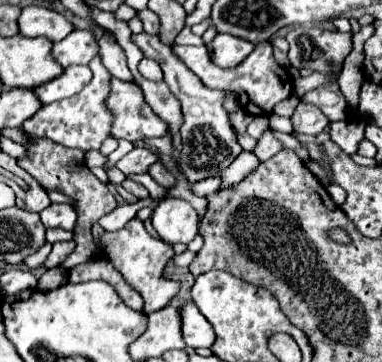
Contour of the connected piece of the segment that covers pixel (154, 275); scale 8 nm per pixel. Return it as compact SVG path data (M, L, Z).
M132 218L123 229L119 230L117 234L107 232L101 240L103 250L107 252L107 256L111 258L113 266L121 272L121 276L143 296L145 300L145 312L155 312L161 310L179 290L179 282L171 282L161 278L161 272L167 264L167 260L173 258L173 248L171 244L157 240L153 236L149 236L149 232L144 227L143 221L138 218Z

